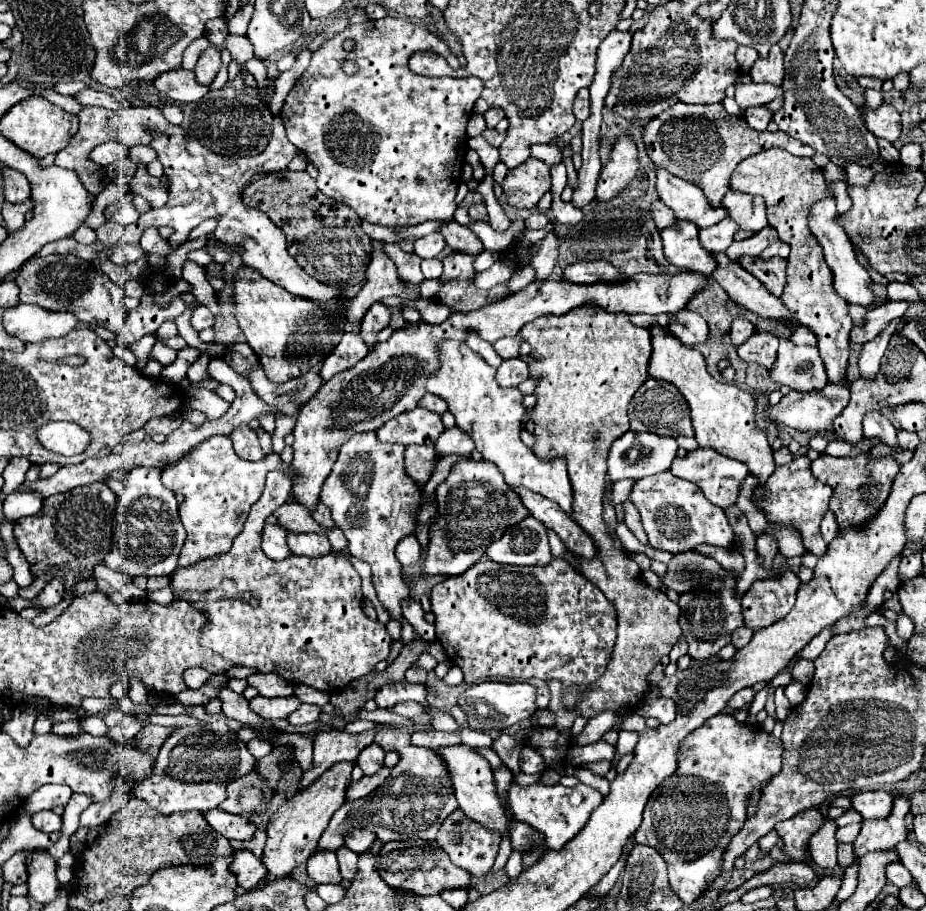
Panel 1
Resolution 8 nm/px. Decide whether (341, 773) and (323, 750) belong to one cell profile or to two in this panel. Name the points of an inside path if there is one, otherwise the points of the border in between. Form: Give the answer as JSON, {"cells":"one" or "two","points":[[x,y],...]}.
{"cells":"two","points":[[298,790],[305,790],[309,785],[315,783],[334,764],[343,761],[356,761]]}

